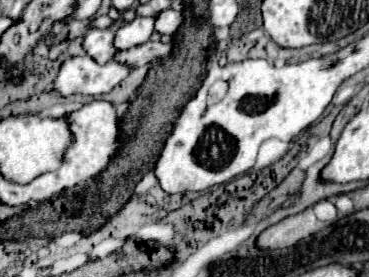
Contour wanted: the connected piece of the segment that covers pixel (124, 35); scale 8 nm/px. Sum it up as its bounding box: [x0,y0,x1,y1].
[113,17,155,49]

